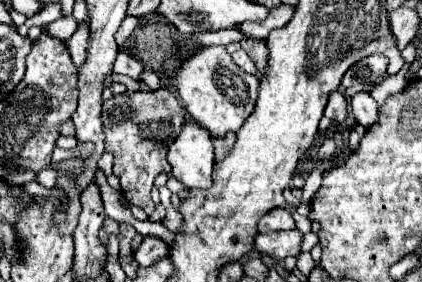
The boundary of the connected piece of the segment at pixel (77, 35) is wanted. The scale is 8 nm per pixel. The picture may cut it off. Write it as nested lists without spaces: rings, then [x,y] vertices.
[[[80,24],[78,30],[72,34],[72,38],[66,42],[68,52],[70,52],[70,56],[72,56],[72,60],[74,60],[74,64],[76,64],[78,68],[80,68],[80,66],[84,64],[84,60],[86,60],[88,32],[90,32],[90,28],[88,28],[86,24]]]

